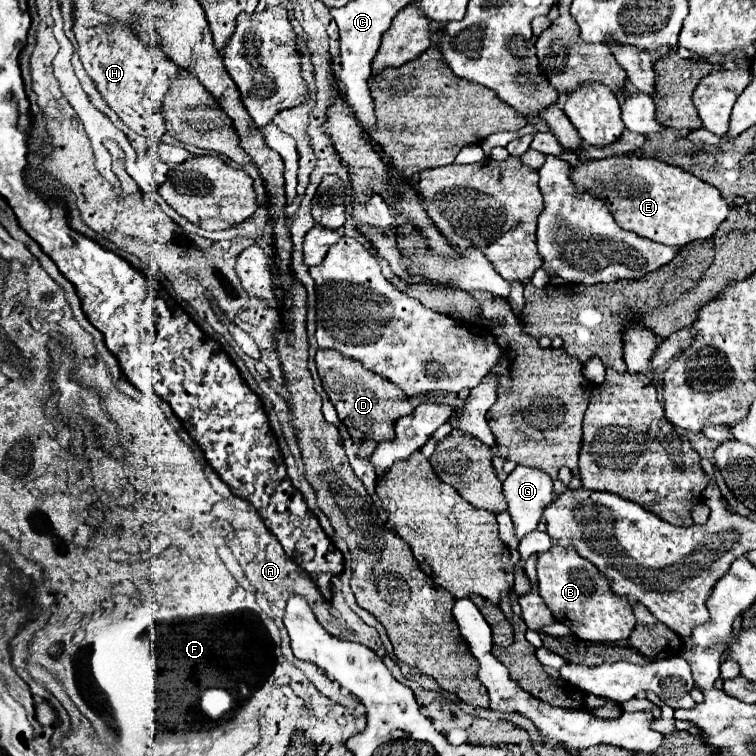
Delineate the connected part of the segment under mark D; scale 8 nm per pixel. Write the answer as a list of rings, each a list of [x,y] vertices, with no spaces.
[[[318,350],[316,366],[324,390],[338,412],[338,418],[348,428],[354,440],[374,440],[374,442],[394,440],[396,420],[414,412],[414,406],[408,402],[404,392],[396,388],[396,384],[382,380],[374,372],[366,370],[360,362],[346,358],[336,350]]]

